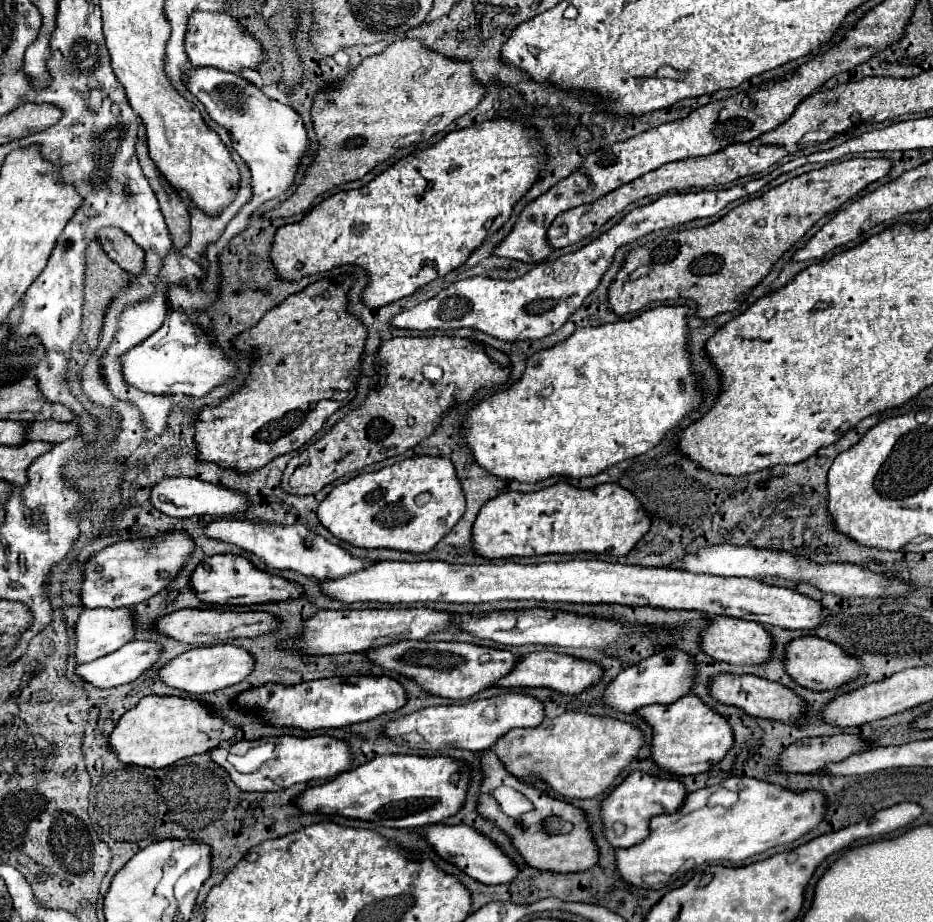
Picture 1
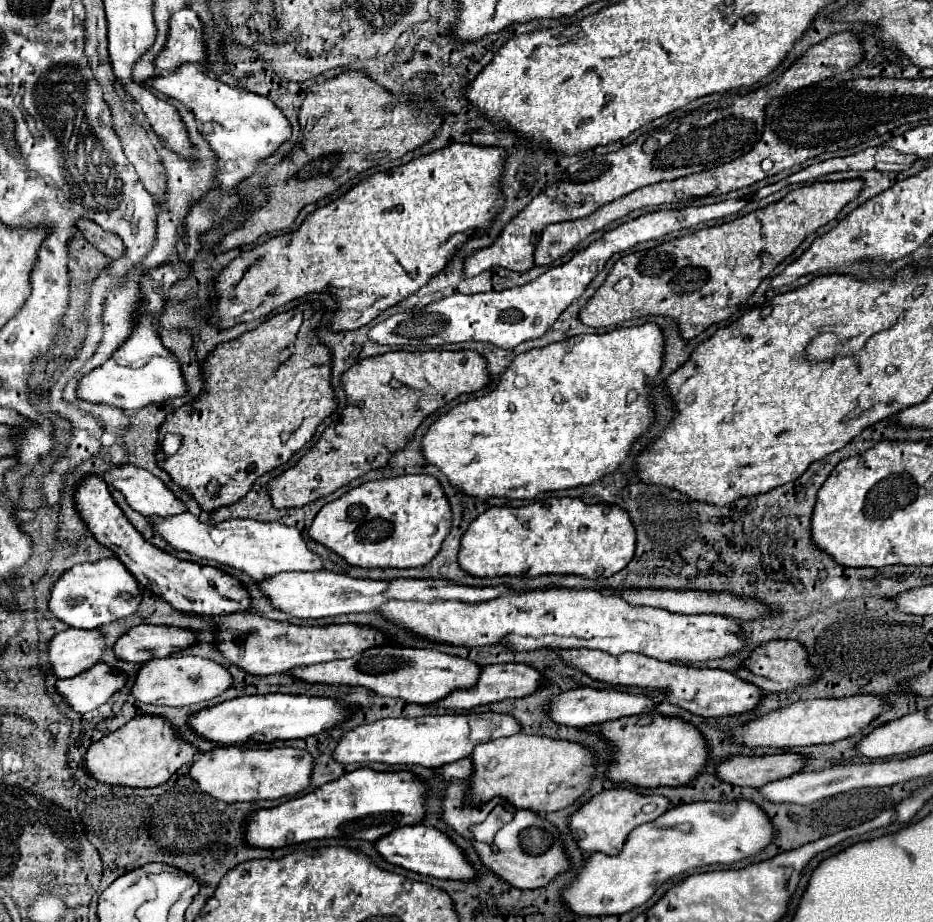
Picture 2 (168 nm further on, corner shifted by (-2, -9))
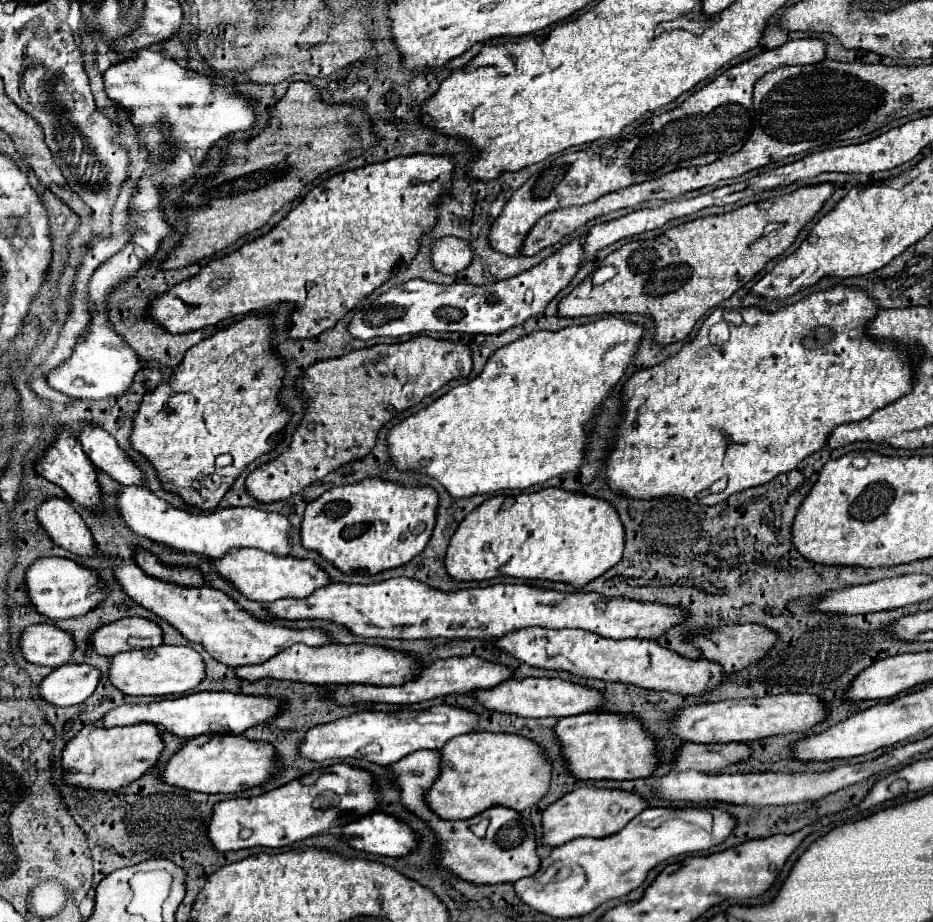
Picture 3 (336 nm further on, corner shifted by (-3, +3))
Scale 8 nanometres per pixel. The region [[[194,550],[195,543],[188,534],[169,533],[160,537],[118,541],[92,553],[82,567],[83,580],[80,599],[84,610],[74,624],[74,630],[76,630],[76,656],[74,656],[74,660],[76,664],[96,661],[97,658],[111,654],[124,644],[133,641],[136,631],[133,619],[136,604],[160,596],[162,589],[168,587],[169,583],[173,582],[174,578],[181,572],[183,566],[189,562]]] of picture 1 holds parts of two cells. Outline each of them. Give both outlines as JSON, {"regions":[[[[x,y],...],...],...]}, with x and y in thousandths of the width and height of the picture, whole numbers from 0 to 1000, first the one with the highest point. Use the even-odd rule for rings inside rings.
{"regions":[[[[181,578],[171,582],[150,584],[135,587],[126,587],[118,592],[109,593],[94,604],[89,611],[86,650],[90,661],[129,661],[133,658],[146,658],[155,651],[171,646],[175,638],[181,636],[186,627],[194,620],[196,614],[209,597],[206,582],[199,578]]],[[[133,658],[129,661],[90,661],[84,668],[79,683],[81,683],[81,720],[90,720],[103,717],[104,714],[119,709],[133,698],[143,695],[145,688],[145,677],[143,667],[144,658]]]]}

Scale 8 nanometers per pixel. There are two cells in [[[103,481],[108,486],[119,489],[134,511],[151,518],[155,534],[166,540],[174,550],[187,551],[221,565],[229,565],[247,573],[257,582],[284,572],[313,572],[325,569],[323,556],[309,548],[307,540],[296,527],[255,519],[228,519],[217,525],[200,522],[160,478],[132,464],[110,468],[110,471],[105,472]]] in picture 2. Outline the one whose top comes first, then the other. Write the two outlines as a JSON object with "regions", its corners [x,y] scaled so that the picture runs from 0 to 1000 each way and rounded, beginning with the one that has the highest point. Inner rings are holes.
{"regions":[[[[135,503],[125,508],[118,508],[118,511],[113,512],[110,522],[116,527],[128,530],[135,539],[134,542],[137,544],[137,548],[156,562],[162,562],[162,560],[186,560],[194,559],[196,555],[203,555],[203,550],[195,542],[190,541],[171,518],[151,507]]],[[[206,555],[186,560],[162,560],[166,579],[190,598],[200,598],[237,613],[245,613],[280,631],[304,620],[335,620],[348,617],[346,603],[331,594],[317,572],[273,563],[244,563],[233,569],[214,566]]]]}

